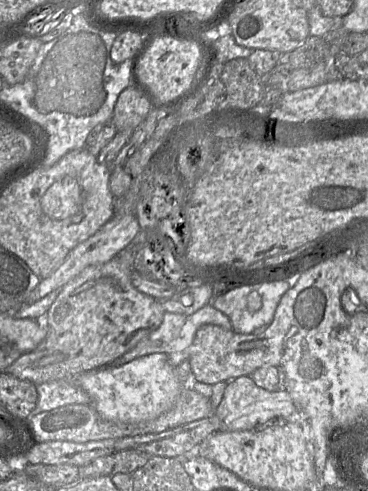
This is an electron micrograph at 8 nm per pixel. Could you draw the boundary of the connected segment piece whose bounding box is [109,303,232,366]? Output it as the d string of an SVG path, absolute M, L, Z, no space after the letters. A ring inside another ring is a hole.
M210 303L190 315L165 312L163 321L158 328L152 331L147 337L140 340L135 347L127 351L109 366L120 366L136 358L152 353L166 354L169 358L169 364L177 366L184 360L189 360L190 346L192 345L195 334L201 326L206 324L217 325L224 329L232 330L232 324L228 316L214 308Z

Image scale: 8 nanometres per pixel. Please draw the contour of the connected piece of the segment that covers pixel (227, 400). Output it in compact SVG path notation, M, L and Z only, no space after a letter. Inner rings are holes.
M278 369L279 371L279 383L277 385L277 391L268 391L264 388L261 388L255 384L255 382L252 380L251 376L249 375L243 375L239 376L231 381L221 381L221 382L227 382L226 389L224 391L223 397L221 402L219 403L218 407L214 410L214 414L220 419L220 429L218 431L224 431L224 432L231 432L231 431L244 431L244 430L251 430L254 429L257 424L263 424L267 420L271 418L276 418L276 417L284 417L287 418L289 417L294 411L297 410L297 407L291 398L290 394L286 391L286 376L284 374L284 371L282 369Z

